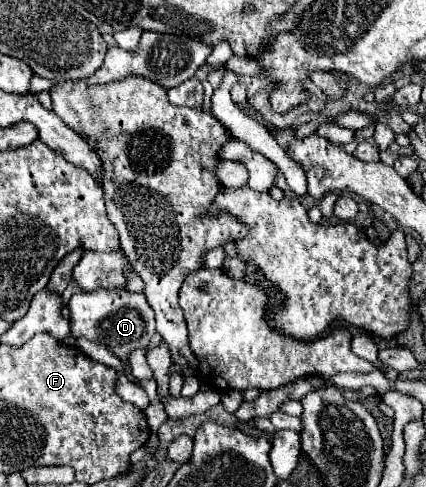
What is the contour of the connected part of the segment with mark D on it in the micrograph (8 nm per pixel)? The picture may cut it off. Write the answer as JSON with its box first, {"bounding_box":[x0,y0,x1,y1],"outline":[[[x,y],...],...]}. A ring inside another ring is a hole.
{"bounding_box":[68,290,154,374],"outline":[[[94,290],[94,292],[78,292],[68,302],[70,310],[70,334],[72,338],[86,338],[90,342],[104,344],[114,356],[118,356],[130,374],[128,354],[144,348],[154,328],[154,312],[146,302],[144,294],[134,292],[118,292],[118,290]]]}

